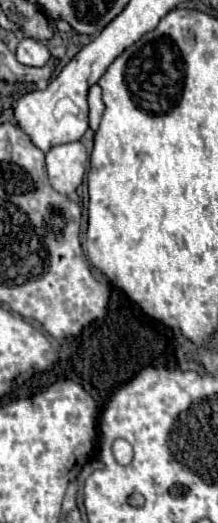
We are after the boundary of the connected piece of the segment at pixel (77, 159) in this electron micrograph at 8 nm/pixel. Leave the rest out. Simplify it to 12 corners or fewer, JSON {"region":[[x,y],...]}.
{"region":[[81,142],[47,152],[49,184],[61,194],[83,184],[89,156]]}

